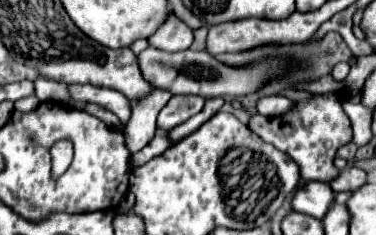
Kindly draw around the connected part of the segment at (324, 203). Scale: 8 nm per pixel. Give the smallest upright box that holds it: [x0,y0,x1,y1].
[292,181,334,217]

